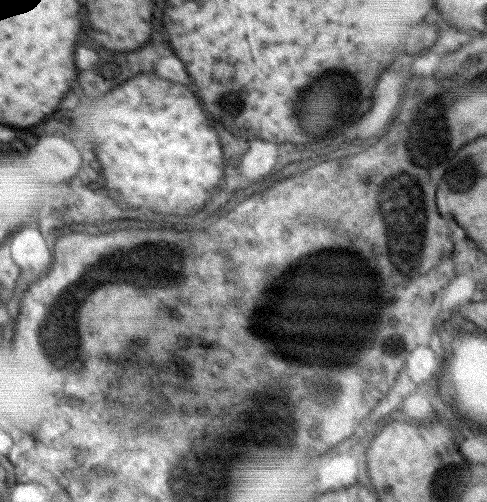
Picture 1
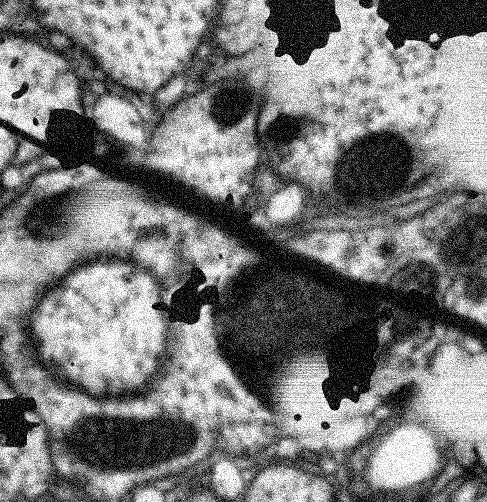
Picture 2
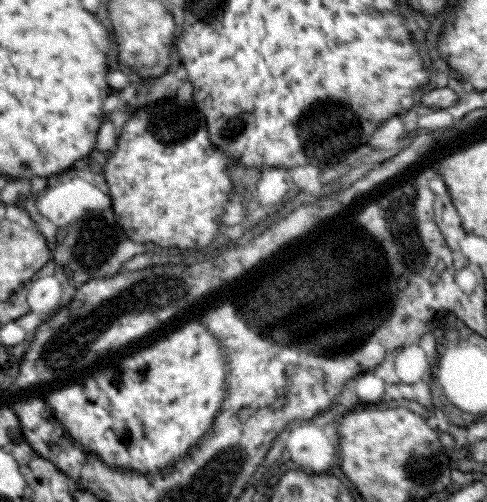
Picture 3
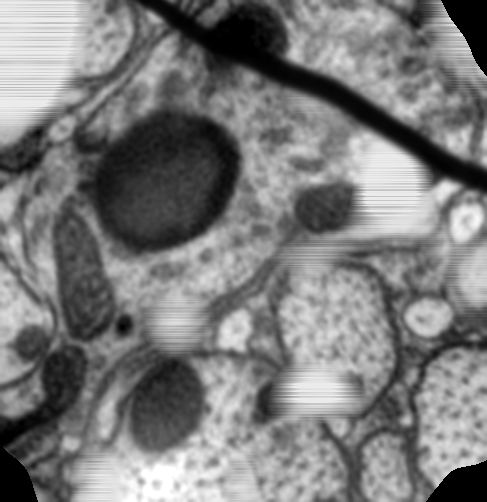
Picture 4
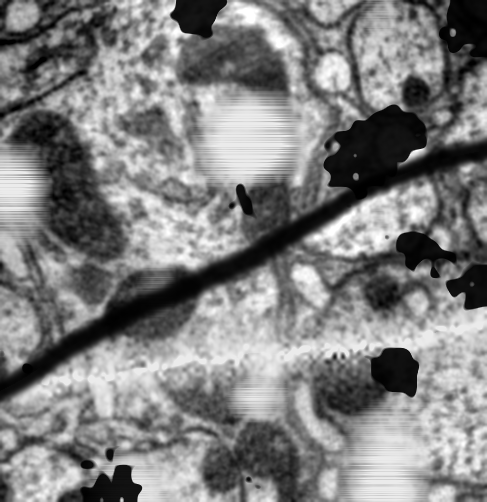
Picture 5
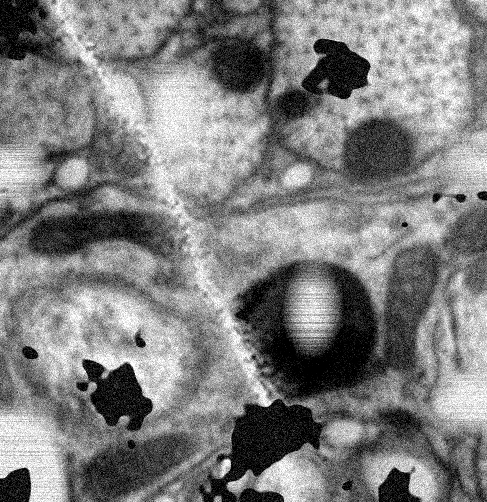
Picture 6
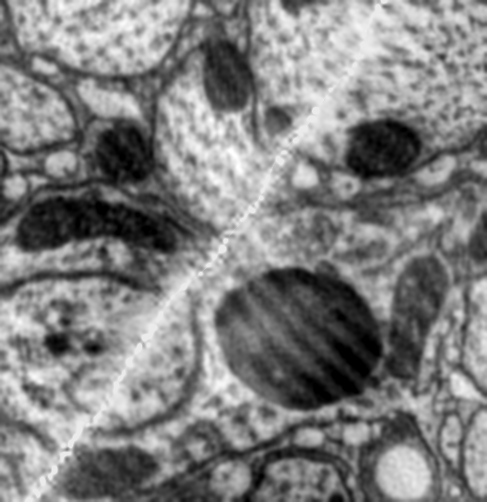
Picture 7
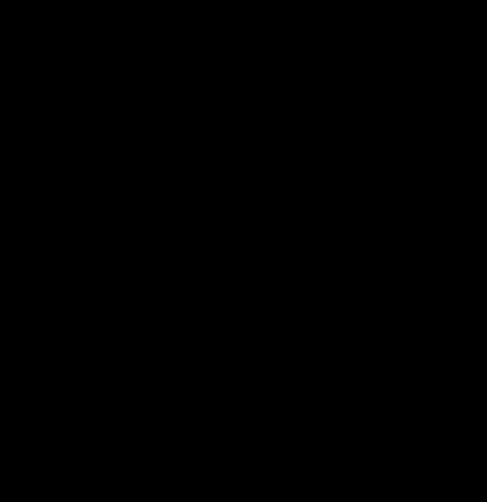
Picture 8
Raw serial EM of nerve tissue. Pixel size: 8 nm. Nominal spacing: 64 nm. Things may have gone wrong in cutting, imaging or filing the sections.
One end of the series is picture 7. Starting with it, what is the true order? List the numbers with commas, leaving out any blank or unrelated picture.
7, 3, 6, 2, 4, 1, 5

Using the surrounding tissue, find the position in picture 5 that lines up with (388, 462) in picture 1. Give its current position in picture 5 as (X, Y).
(10, 307)

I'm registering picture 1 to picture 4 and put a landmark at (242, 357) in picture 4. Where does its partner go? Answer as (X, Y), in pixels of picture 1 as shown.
(255, 139)

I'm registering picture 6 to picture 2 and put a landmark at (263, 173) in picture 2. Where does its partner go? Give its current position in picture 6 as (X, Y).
(276, 143)

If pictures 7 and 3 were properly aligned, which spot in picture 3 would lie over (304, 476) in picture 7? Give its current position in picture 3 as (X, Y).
(382, 434)

